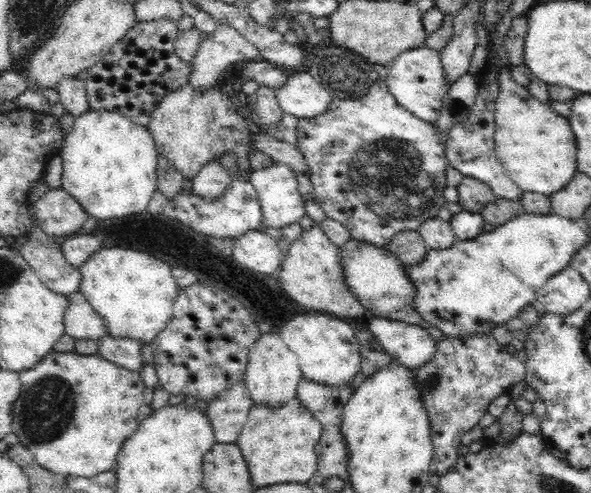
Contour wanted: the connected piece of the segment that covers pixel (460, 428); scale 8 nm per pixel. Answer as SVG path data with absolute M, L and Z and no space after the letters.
M473 335L467 340L444 338L436 343L433 357L425 365L412 370L412 379L419 387L420 400L428 412L429 427L432 432L433 457L431 459L431 473L442 476L453 467L459 459L459 447L465 433L469 433L481 421L481 417L488 413L487 407L499 395L509 394L513 383L525 379L525 350L508 351L501 347L493 335Z

